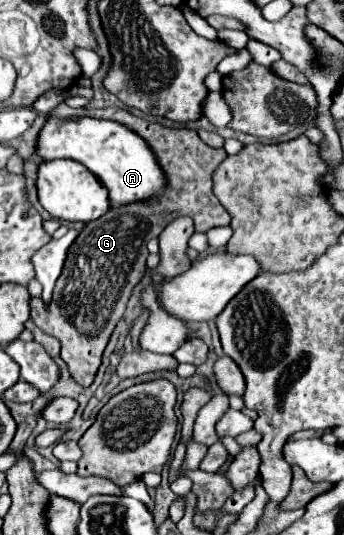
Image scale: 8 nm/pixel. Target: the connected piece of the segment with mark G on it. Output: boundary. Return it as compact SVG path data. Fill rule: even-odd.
M62 103L56 111L56 117L98 117L110 119L126 125L130 131L138 133L152 153L156 155L158 165L166 171L166 189L158 199L128 203L120 207L110 207L96 221L84 223L76 241L70 245L64 269L56 281L52 301L44 303L42 299L30 301L30 317L32 321L48 335L56 337L62 343L62 359L68 365L74 365L74 379L82 387L90 387L94 375L100 367L102 351L126 311L128 297L132 289L138 285L148 249L146 243L152 237L158 237L160 231L172 223L178 215L190 213L210 213L210 227L230 225L228 211L220 205L220 201L212 193L212 171L226 157L224 149L212 149L204 145L196 131L190 129L166 129L158 123L150 123L146 119L134 117L124 109L106 107L106 109L72 109ZM200 195L208 197L208 203L200 201Z

